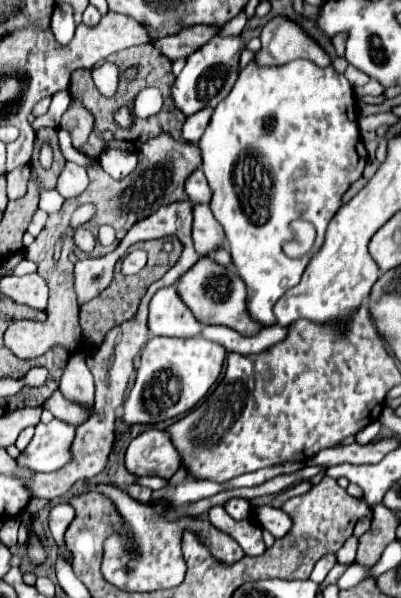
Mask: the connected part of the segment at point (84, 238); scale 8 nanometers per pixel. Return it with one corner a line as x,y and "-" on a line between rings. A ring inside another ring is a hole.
77,228
77,230
75,230
73,242
75,242
75,246
77,246
79,250
83,250
85,254
95,248
95,236
93,236
89,230
85,230
85,228

